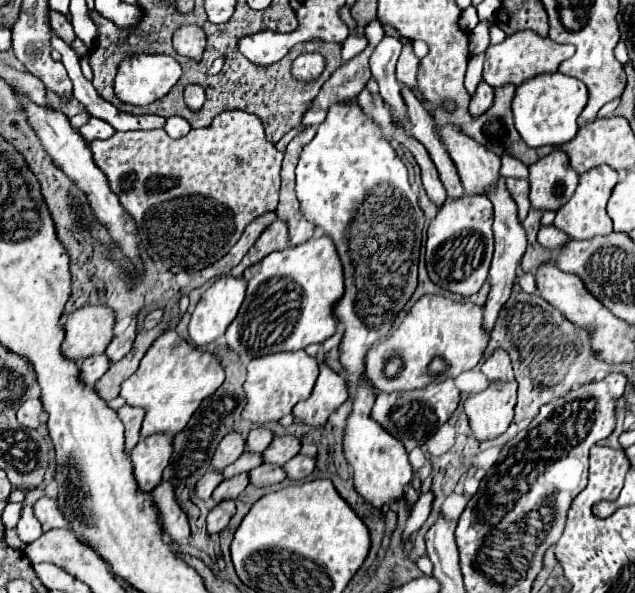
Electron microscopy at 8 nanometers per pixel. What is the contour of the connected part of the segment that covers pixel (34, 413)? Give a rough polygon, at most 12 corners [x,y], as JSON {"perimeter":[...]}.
{"perimeter":[[26,399],[18,409],[18,421],[36,429],[42,421],[40,399]]}

